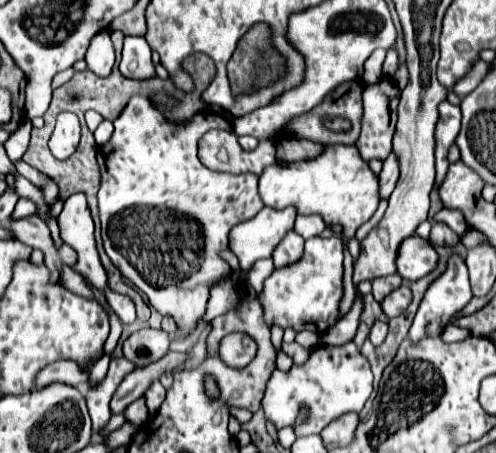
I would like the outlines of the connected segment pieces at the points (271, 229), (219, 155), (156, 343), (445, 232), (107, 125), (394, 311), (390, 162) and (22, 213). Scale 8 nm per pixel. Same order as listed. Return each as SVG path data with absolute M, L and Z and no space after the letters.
M263 208L251 220L237 224L229 232L229 248L239 258L241 270L249 270L257 260L271 258L273 250L293 228L297 212Z
M209 130L199 140L199 160L205 168L215 172L229 174L257 174L261 176L263 168L275 164L275 144L259 142L251 152L239 150L237 136L227 130Z
M143 328L131 334L123 344L123 356L131 362L139 362L139 366L153 364L161 360L169 352L169 334L165 330Z
M433 222L429 240L431 240L433 244L439 244L439 246L443 246L443 244L455 246L455 244L459 242L459 236L457 236L447 224L443 224L443 222Z
M103 120L103 122L99 124L99 128L95 130L95 140L97 140L97 144L101 146L101 144L107 143L113 131L114 131L113 123L109 120Z
M401 286L397 290L393 290L393 294L387 294L381 302L381 310L387 318L395 318L401 312L405 312L405 308L411 302L411 290L407 286Z
M391 152L385 162L383 162L383 170L379 174L379 184L381 184L381 198L389 198L389 194L393 192L395 184L399 178L399 160L395 156L395 152Z
M19 198L12 213L12 218L13 220L18 220L33 214L37 214L37 206L26 198Z

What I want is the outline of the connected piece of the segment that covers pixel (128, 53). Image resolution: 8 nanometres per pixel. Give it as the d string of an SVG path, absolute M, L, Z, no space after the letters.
M125 36L123 58L121 58L119 70L127 78L137 78L137 80L155 76L155 66L151 62L151 50L143 36Z

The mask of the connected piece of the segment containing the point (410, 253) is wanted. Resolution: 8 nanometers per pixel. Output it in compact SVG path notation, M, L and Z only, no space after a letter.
M409 236L401 242L397 250L397 274L403 280L419 280L437 266L437 252L429 240L419 236Z

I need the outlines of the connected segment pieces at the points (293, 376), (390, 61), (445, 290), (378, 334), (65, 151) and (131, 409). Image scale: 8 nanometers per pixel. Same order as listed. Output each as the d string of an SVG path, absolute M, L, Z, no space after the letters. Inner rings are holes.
M347 342L341 346L315 346L309 354L309 360L301 366L293 366L289 372L275 370L267 382L263 412L265 420L269 420L277 430L291 426L297 436L319 434L329 422L347 414L361 412L367 398L373 390L373 372L369 360L357 350L355 342ZM305 402L309 406L309 420L305 424L297 424L299 404Z
M391 48L383 62L383 76L391 78L395 72L397 72L397 52L395 52L395 48Z
M451 254L447 260L447 270L429 284L429 288L427 288L427 292L419 304L419 310L415 314L413 326L409 330L409 338L421 340L427 336L439 336L443 326L447 326L451 322L451 316L455 312L459 312L471 300L471 296L473 294L471 294L471 286L469 286L469 274L467 274L467 266L465 266L465 258L459 254Z
M375 320L375 324L371 326L371 334L369 334L369 340L379 346L387 336L387 322L381 322L381 320Z
M61 112L57 116L57 126L49 140L49 148L58 160L65 160L75 152L81 137L79 118L73 112Z
M139 398L133 404L129 404L127 410L125 410L125 418L129 422L133 422L135 426L145 424L147 418L149 418L149 412L147 412L147 406L145 406L145 398Z

